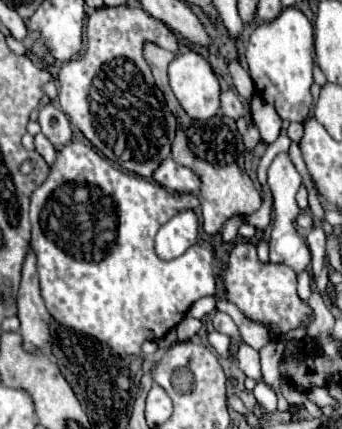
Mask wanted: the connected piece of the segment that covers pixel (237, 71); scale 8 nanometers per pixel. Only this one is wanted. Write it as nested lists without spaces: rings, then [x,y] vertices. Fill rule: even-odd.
[[[231,60],[231,62],[229,62],[229,74],[231,74],[231,78],[233,78],[233,84],[235,84],[237,92],[239,92],[243,98],[251,98],[251,96],[255,94],[251,76],[249,76],[249,72],[239,64],[239,60]]]

